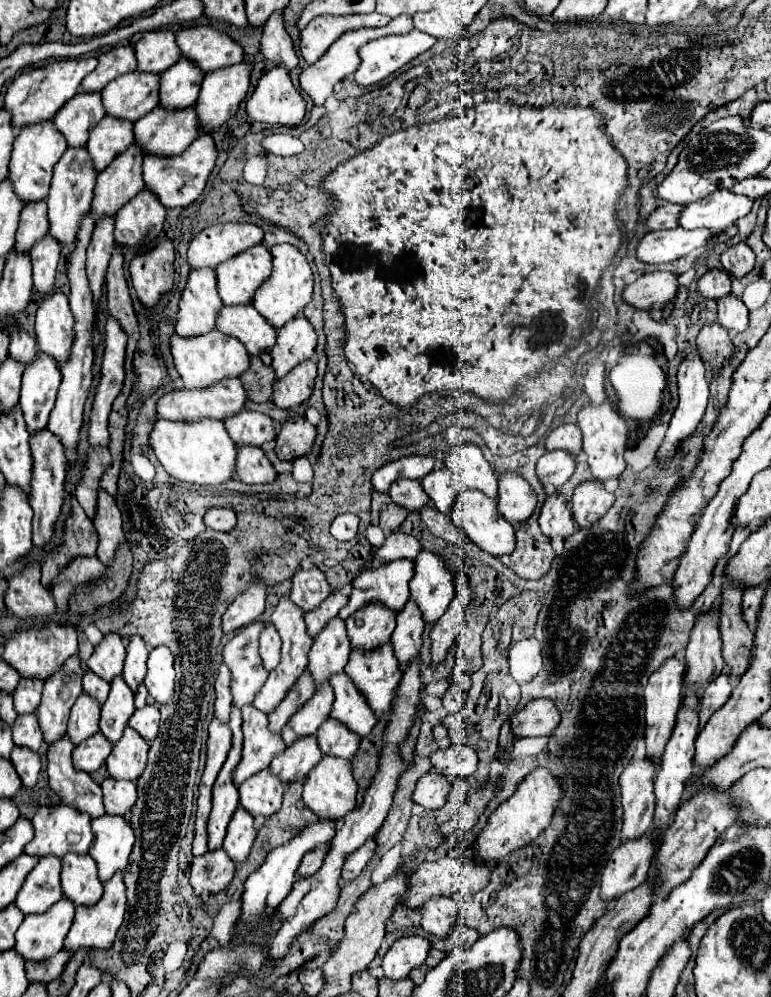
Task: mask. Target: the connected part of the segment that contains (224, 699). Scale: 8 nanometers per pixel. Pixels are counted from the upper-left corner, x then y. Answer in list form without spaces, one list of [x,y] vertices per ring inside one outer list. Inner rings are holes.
[[[222,663],[220,673],[216,679],[216,705],[214,705],[214,715],[218,721],[228,723],[230,719],[230,707],[232,707],[232,695],[230,695],[230,671]]]

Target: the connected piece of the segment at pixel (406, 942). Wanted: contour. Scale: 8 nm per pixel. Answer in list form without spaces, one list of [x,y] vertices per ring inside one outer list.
[[[420,935],[398,939],[382,959],[382,969],[388,979],[400,981],[410,975],[412,969],[424,965],[430,951],[430,941]]]

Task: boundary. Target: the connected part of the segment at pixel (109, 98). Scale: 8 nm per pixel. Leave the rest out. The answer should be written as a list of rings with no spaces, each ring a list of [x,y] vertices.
[[[126,73],[100,91],[106,115],[136,123],[156,107],[158,79],[146,73]]]

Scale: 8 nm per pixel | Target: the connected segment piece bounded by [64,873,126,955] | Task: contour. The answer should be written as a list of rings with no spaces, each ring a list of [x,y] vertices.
[[[116,873],[116,877],[112,877],[112,881],[108,881],[108,885],[104,885],[104,895],[92,909],[76,909],[76,917],[74,917],[68,937],[64,941],[64,949],[70,951],[70,955],[74,955],[80,949],[108,951],[114,945],[116,931],[122,925],[124,905],[126,905],[126,887],[122,883],[122,875]]]

